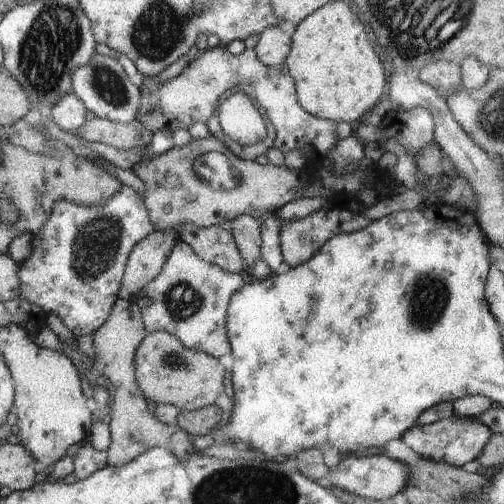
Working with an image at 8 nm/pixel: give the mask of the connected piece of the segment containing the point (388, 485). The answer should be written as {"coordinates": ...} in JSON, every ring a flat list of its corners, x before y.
{"coordinates":[[344,455,339,461,339,466,328,473,327,479,330,486,343,490,349,495,363,499,389,500,400,493,407,482,409,470,407,466,385,455,355,456]]}

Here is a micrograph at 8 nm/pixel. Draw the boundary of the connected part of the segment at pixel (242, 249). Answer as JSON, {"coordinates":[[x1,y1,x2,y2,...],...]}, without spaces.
{"coordinates":[[237,216,231,222,230,234,241,255,245,269,249,271,256,261,261,260,260,223,251,216]]}

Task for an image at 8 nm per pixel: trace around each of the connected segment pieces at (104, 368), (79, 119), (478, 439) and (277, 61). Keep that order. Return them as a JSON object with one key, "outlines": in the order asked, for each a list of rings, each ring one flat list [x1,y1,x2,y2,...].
{"outlines":[[[119,300,115,303,110,319,99,328,92,340,94,346,94,355,91,357,91,361,93,361,92,372,96,377,104,376,110,382,109,414,111,420,109,429,111,442,107,450,107,464,115,468,121,468,121,466,133,462,151,448,167,448,179,460,191,458,197,452,188,432,185,432,179,425,163,424,149,410,149,402,137,384,137,377,135,376,136,354,147,335,142,312,137,303]],[[65,94,55,106,51,108,52,120,56,123,59,129,69,133,75,133,82,126,88,123,87,106,81,102,79,96,75,94]],[[453,415,451,418,445,418,445,420,439,420,439,422,433,424,416,424,413,428,405,430,405,434,400,439,418,457,429,458,429,460,435,460,435,462,445,462,445,464,457,468,476,458,477,454,481,452,481,448,485,446,485,442,489,440,491,433,484,424,479,424,471,418]],[[280,26,267,27,257,35,257,43,254,46,255,56,265,66,279,66,284,64,289,54,290,37]]]}

